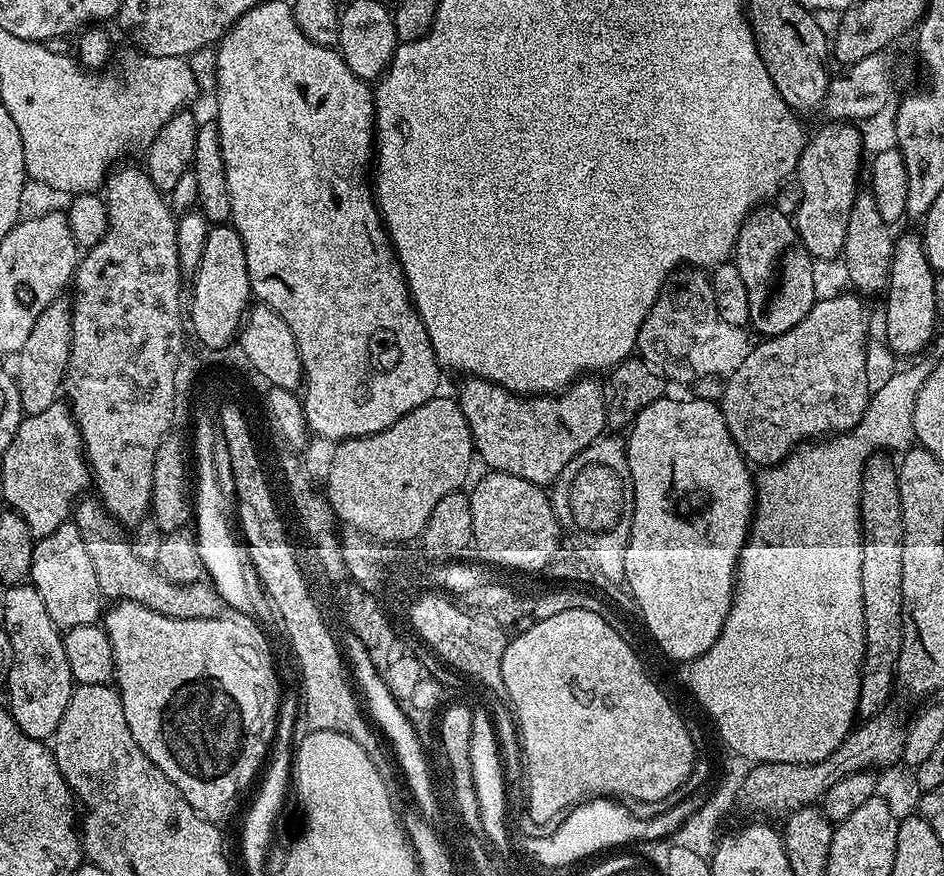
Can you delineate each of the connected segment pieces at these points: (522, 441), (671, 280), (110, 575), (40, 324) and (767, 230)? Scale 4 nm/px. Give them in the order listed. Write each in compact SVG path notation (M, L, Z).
M577 378L559 394L548 395L517 394L489 380L465 379L458 399L470 426L475 455L481 456L493 472L514 474L531 484L551 485L570 458L605 435L605 385L596 380Z
M684 266L668 276L654 306L651 307L650 314L643 320L636 339L636 352L639 359L643 360L651 371L655 373L658 371L674 382L691 383L696 376L686 362L682 346L682 342L686 338L682 332L684 330L682 322L692 313L698 316L715 315L713 286L705 271L694 266Z
M81 498L74 505L74 523L90 550L90 562L94 562L94 574L98 574L101 597L119 602L133 600L155 612L173 616L179 620L210 620L222 612L222 601L211 583L175 584L165 578L151 563L143 561L132 549L131 543L116 536L122 532L117 524L95 499Z
M57 298L38 314L34 330L30 330L22 350L14 357L14 379L20 391L20 411L24 416L42 414L52 404L57 403L64 383L64 370L70 356L72 337L72 306L67 299Z
M757 206L752 213L744 219L740 233L736 239L734 249L734 262L742 274L742 282L746 285L746 294L750 294L750 324L761 332L761 337L767 338L786 334L812 309L818 299L816 293L816 276L812 273L813 257L808 255L806 246L801 242L796 233L796 226L791 215L788 216L780 208L772 206Z

